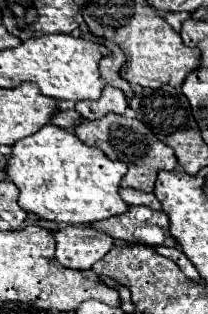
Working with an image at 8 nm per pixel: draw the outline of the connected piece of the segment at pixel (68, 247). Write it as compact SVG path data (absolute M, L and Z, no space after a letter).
M62 227L54 233L56 239L56 259L60 265L70 269L90 269L96 261L100 261L114 239L96 231L92 227Z

